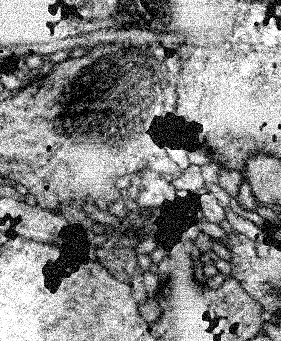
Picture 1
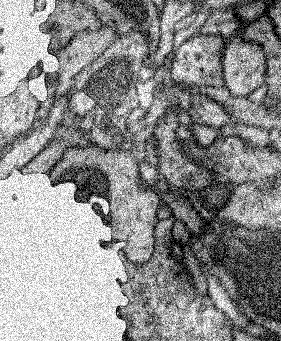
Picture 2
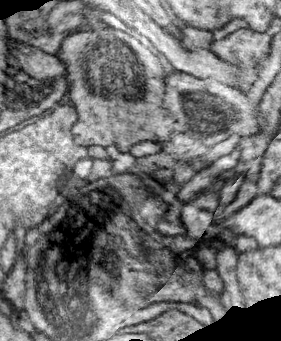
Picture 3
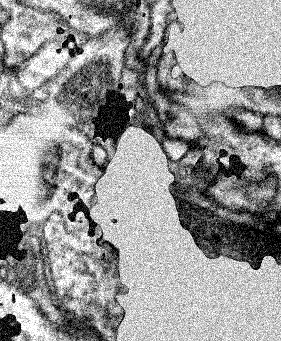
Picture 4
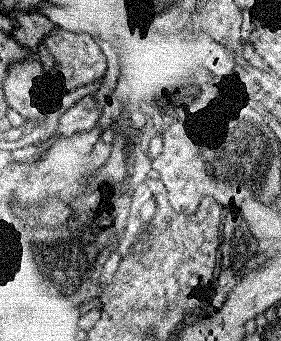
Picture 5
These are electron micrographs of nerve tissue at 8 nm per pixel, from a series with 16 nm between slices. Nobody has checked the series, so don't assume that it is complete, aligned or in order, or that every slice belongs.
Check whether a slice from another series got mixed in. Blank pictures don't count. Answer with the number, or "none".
1

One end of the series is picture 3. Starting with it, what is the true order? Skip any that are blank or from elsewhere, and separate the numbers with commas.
3, 5, 4, 2

